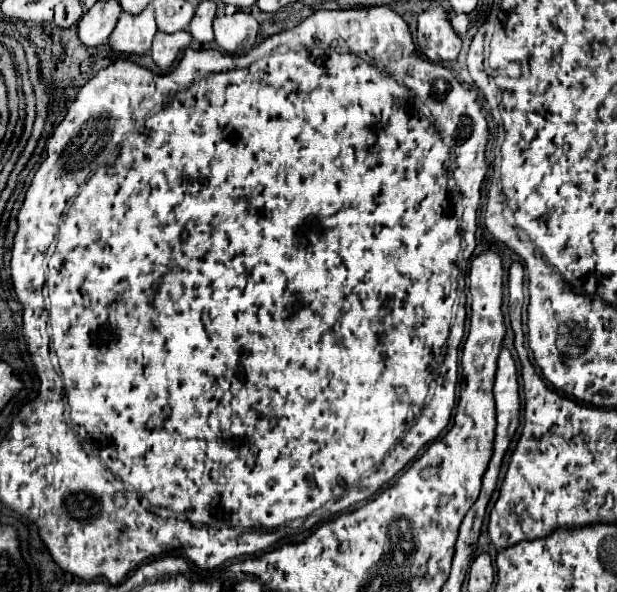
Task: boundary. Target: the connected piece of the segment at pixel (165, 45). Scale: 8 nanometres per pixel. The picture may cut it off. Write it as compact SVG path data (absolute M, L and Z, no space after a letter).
M158 31L156 37L154 37L154 43L152 43L152 59L154 63L160 67L160 69L168 69L178 51L180 49L186 49L190 45L192 37L188 31L178 31L178 33L162 33Z

